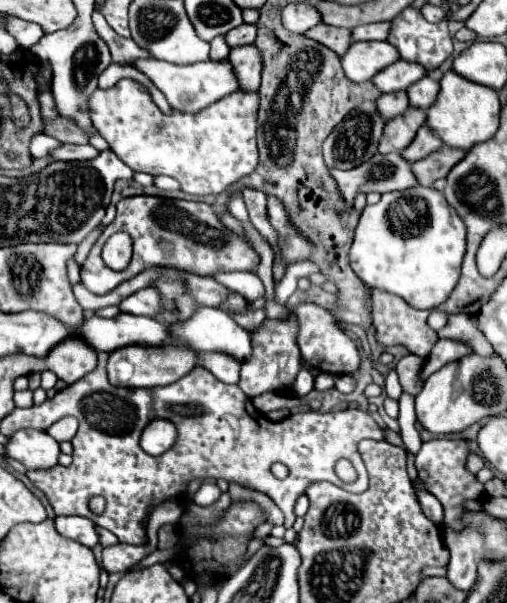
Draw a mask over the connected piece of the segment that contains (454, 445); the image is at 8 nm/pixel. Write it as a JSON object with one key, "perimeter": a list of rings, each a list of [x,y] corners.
{"perimeter":[[[442,438],[442,440],[430,440],[430,442],[424,442],[420,452],[416,454],[416,470],[418,470],[418,478],[422,480],[424,488],[434,494],[442,508],[444,508],[444,526],[452,528],[452,530],[462,530],[464,522],[462,522],[462,516],[466,514],[466,508],[464,508],[464,502],[466,500],[480,500],[480,498],[486,498],[486,488],[482,482],[478,482],[476,474],[472,474],[468,468],[466,468],[466,458],[470,454],[470,448],[468,448],[468,442],[466,440],[448,440],[448,438]]]}

